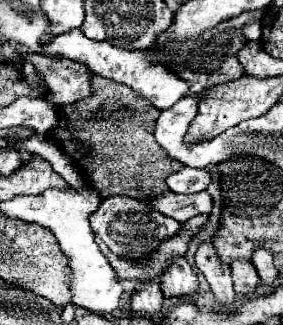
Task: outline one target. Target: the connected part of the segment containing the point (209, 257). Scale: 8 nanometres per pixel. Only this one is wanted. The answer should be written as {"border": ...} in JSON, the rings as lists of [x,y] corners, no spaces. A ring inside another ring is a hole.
{"border":[[[205,243],[197,249],[195,263],[199,271],[205,275],[207,283],[211,285],[211,291],[215,295],[215,301],[223,309],[235,309],[235,291],[233,291],[233,281],[231,281],[231,269],[223,265],[215,253],[215,247],[211,243]]]}

